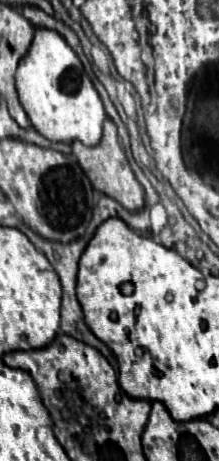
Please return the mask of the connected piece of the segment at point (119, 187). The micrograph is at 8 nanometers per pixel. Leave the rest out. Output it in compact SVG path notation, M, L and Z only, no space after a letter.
M107 118L103 122L103 136L101 136L101 142L97 146L85 146L79 140L75 140L75 142L71 142L71 150L73 150L73 154L77 154L77 160L79 160L81 168L83 168L83 172L89 176L95 190L111 196L113 200L117 200L121 206L125 206L131 212L143 208L145 192L143 192L141 184L137 182L131 166L129 166L129 162L125 158L125 152L123 152L121 144L119 144L119 136L117 136L117 126L113 124L111 118Z

